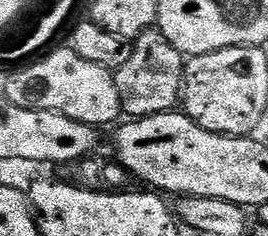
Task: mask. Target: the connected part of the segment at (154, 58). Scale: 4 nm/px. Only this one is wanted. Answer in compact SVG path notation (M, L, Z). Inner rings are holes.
M151 28L135 39L132 56L115 71L114 83L120 92L123 113L130 117L147 118L173 111L181 99L184 56L156 28Z

